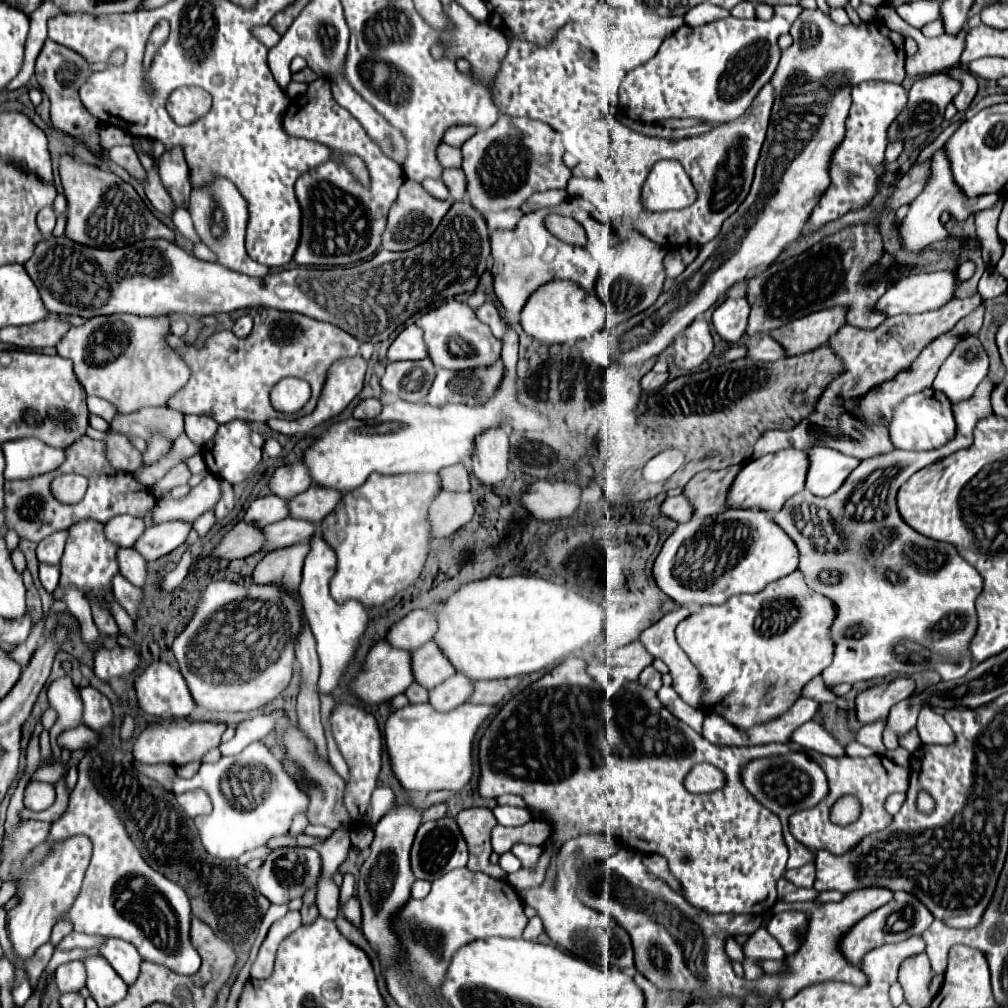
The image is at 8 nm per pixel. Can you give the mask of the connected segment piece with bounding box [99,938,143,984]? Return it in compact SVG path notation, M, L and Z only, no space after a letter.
M109 938L99 950L127 984L133 984L133 980L137 980L143 960L133 944L119 938Z

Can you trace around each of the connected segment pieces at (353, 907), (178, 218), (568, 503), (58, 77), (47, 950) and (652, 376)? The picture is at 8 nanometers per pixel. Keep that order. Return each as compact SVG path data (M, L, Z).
M355 896L343 906L343 916L345 916L351 924L355 924L357 928L361 926L361 908L359 908L359 900L357 900Z
M177 206L177 210L173 210L171 220L173 220L175 228L177 228L183 236L187 236L191 242L199 242L199 236L197 236L197 232L195 232L195 228L193 228L193 222L191 222L191 216L189 216L187 210L183 210L183 208Z
M537 480L521 494L521 506L537 520L567 518L577 510L579 494L575 484Z
M45 40L45 46L35 62L35 76L41 86L41 90L51 100L51 122L57 130L63 130L71 134L73 138L81 138L91 150L99 150L99 124L97 120L85 110L85 106L79 102L79 88L85 84L85 80L99 70L99 64L89 64L81 54L53 42Z
M43 944L41 948L35 950L35 954L21 966L29 978L29 984L31 988L35 990L37 988L37 982L41 978L41 974L45 972L47 968L47 962L51 960L51 954L53 954L53 944Z
M649 370L643 378L641 378L641 388L643 390L647 390L647 392L655 392L655 390L659 390L665 382L667 382L667 372L663 372L663 374L657 374L657 372L653 372L653 370Z

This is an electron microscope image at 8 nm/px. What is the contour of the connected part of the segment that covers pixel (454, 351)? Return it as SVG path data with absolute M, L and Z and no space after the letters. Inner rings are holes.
M447 300L439 308L429 310L421 318L417 318L415 324L423 330L427 354L437 368L467 370L467 368L477 368L477 366L489 366L495 360L499 360L501 342L495 336L491 336L489 326L477 320L475 312L465 302Z

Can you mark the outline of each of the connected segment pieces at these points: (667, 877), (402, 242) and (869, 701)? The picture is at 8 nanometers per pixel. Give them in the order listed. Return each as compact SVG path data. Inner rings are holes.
M649 854L649 856L645 856L643 858L643 862L645 862L645 866L647 866L647 870L653 874L653 876L657 876L657 878L661 878L661 880L665 880L673 890L677 890L679 894L681 894L681 890L679 890L679 884L673 880L673 876L667 872L667 860L663 858L663 856L657 856L657 854Z
M405 180L403 186L399 188L399 196L393 202L393 208L389 210L389 218L387 218L387 226L385 232L381 236L381 246L385 250L411 250L415 246L419 246L421 242L425 242L433 230L439 226L441 218L447 214L451 202L441 202L437 198L433 198L431 194L427 194L423 190L423 186L419 182L413 180Z
M895 678L885 684L871 686L857 694L855 698L855 712L861 724L871 724L877 720L887 720L889 710L895 702L909 698L915 694L915 680L913 678Z

